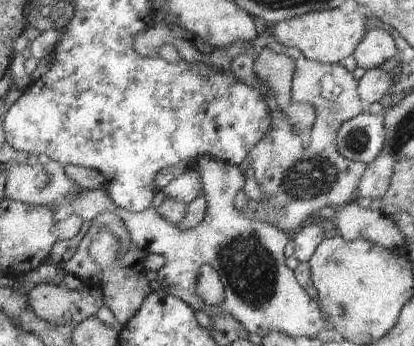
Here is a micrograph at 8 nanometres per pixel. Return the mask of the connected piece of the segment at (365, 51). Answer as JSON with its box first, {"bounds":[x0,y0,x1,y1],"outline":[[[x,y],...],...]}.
{"bounds":[353,28,398,70],"outline":[[[369,28],[353,53],[358,67],[365,70],[379,68],[384,61],[398,58],[398,55],[394,38],[381,28]]]}

